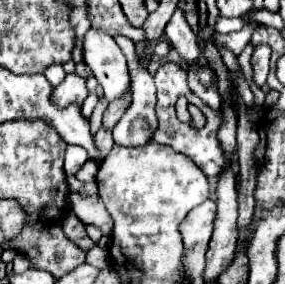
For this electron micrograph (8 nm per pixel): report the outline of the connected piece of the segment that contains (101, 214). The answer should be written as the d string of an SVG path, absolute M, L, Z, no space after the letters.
M73 193L73 211L85 225L93 223L103 233L109 233L113 229L111 215L107 213L107 209L103 207L103 201L97 195L93 195L93 197L79 197L77 193Z

